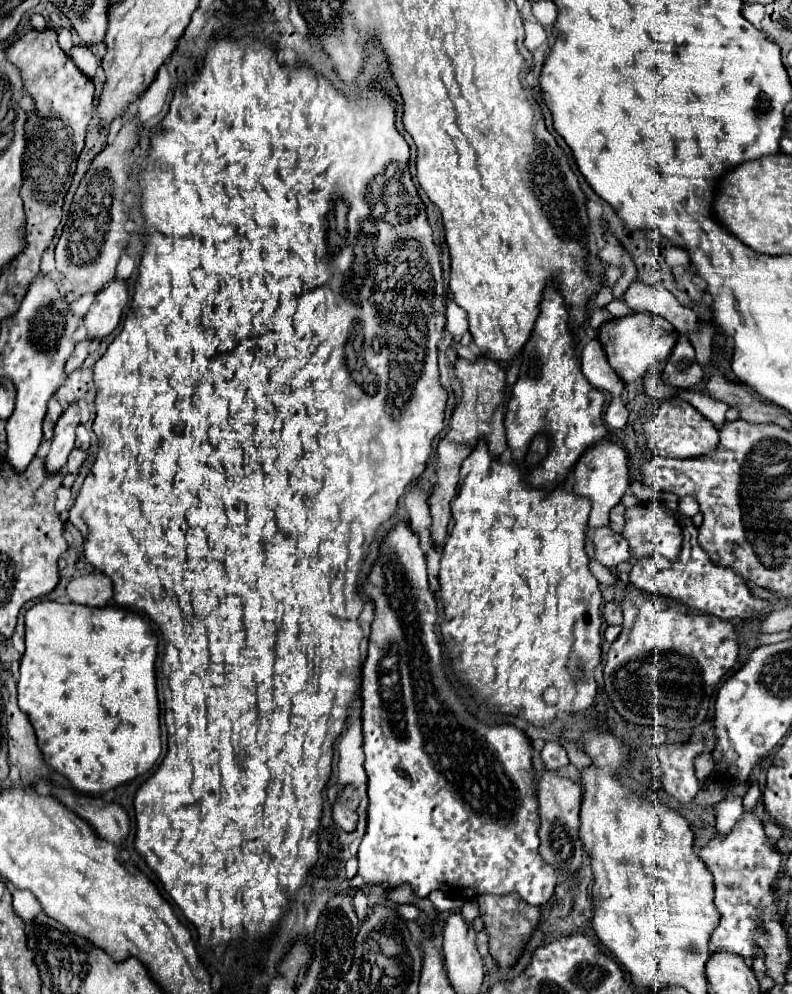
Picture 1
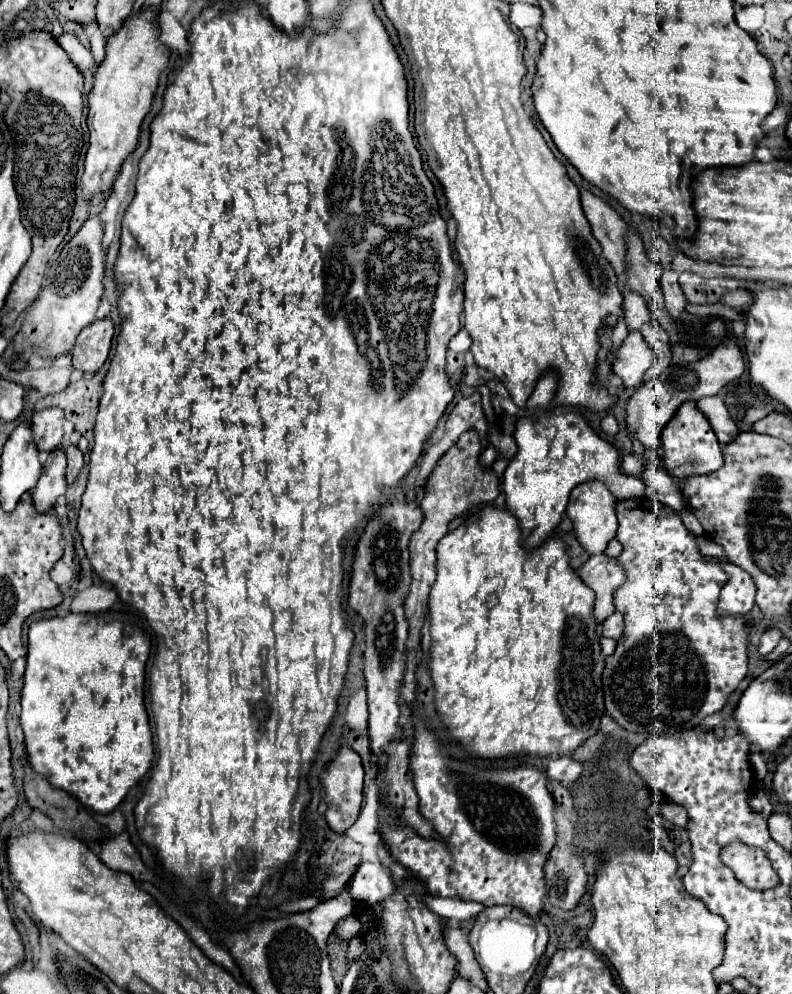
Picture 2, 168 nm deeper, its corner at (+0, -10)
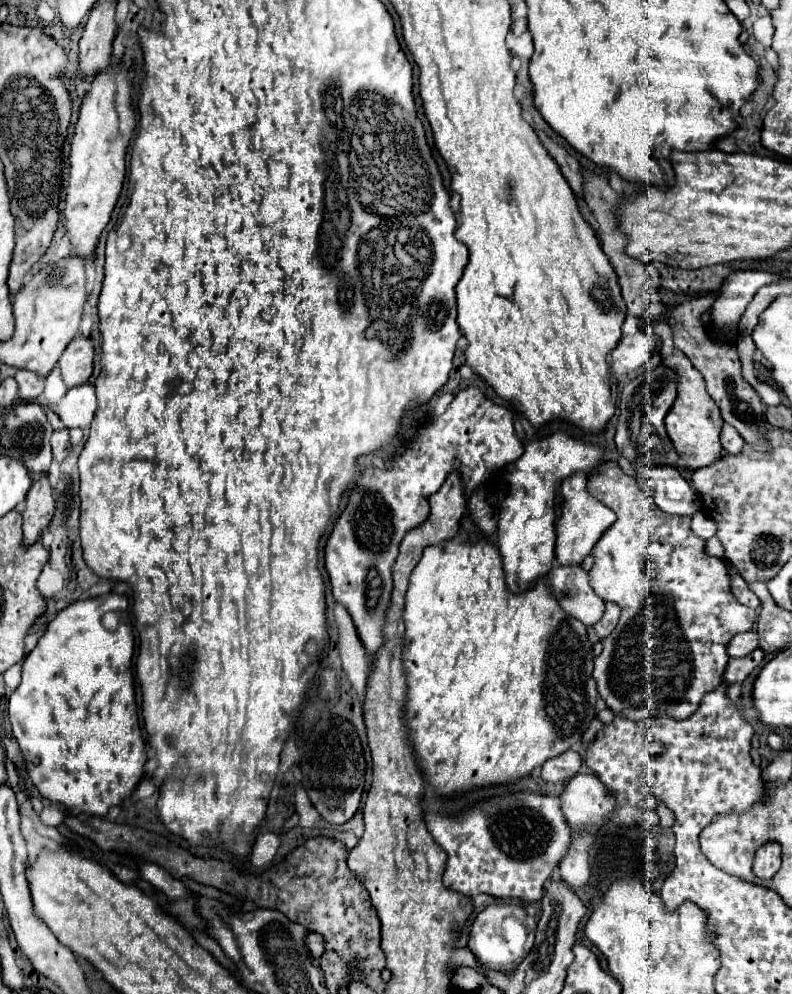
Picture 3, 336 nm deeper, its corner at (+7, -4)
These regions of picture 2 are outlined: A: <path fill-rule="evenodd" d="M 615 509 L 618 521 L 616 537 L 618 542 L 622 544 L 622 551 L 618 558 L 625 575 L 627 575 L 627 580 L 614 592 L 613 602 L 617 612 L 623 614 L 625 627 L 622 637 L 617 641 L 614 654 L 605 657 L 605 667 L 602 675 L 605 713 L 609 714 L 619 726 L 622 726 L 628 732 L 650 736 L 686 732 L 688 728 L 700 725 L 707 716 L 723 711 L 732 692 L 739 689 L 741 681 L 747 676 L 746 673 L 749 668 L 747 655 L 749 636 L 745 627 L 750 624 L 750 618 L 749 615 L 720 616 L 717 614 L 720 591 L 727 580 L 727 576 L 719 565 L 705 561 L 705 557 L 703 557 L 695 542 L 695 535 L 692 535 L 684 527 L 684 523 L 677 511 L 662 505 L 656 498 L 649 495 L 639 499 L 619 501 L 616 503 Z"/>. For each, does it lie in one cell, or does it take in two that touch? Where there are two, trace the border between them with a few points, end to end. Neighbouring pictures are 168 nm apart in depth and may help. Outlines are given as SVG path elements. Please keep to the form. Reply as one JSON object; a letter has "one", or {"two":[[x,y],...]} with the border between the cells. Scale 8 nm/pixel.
{"A":"one"}

